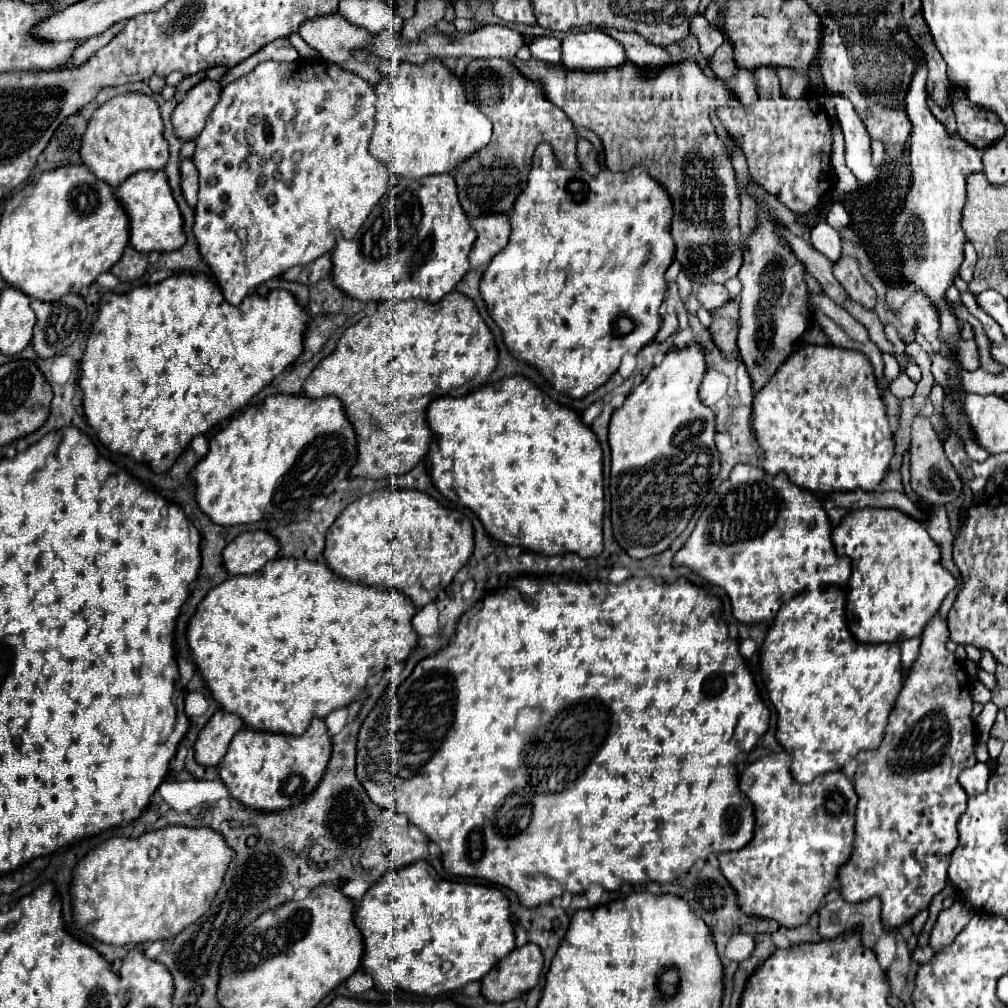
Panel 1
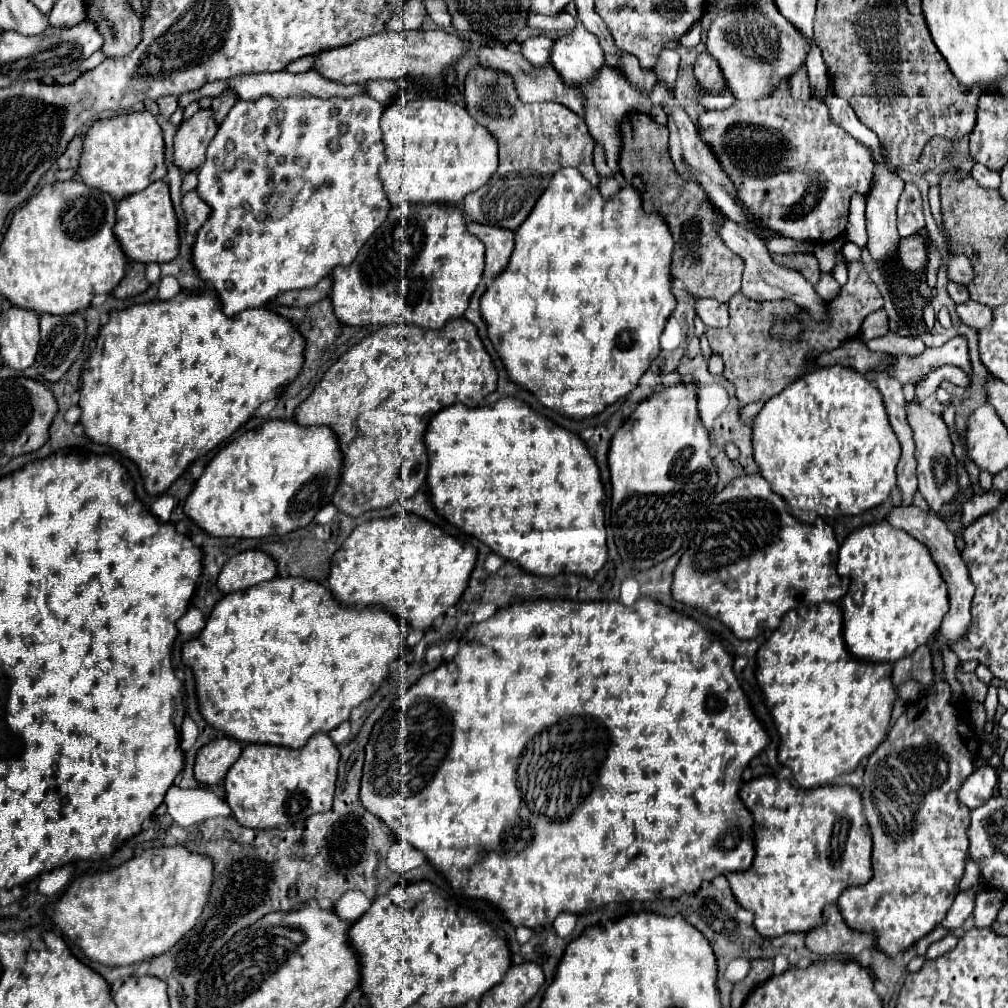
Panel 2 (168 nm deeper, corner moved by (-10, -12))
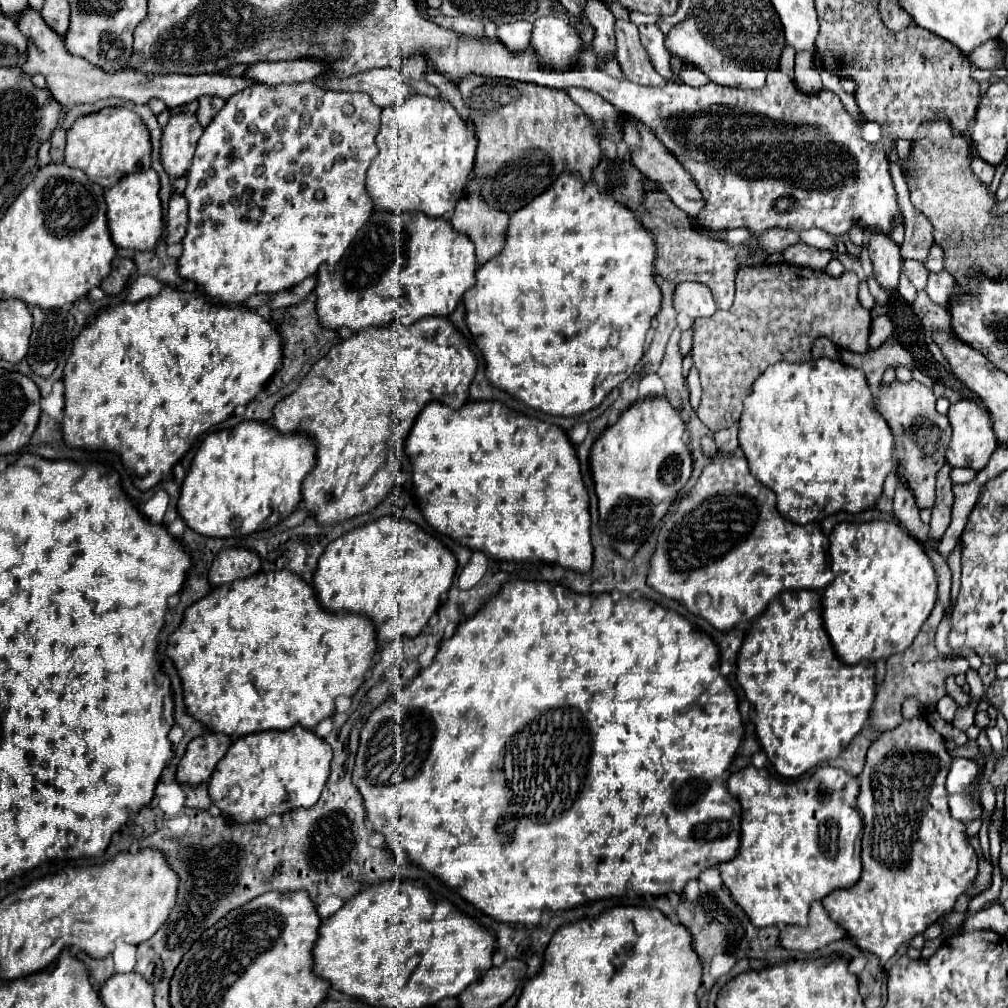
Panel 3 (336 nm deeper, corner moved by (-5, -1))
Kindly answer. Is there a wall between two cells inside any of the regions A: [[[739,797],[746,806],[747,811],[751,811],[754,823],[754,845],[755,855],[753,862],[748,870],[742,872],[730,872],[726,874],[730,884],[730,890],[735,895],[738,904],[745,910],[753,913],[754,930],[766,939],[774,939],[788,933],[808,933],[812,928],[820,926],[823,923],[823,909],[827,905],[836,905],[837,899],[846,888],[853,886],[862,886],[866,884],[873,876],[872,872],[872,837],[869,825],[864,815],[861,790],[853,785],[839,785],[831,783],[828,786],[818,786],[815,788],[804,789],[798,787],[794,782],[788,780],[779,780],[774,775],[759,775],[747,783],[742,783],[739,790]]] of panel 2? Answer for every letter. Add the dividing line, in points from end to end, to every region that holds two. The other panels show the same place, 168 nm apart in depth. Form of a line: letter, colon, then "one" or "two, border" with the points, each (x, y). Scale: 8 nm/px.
A: one

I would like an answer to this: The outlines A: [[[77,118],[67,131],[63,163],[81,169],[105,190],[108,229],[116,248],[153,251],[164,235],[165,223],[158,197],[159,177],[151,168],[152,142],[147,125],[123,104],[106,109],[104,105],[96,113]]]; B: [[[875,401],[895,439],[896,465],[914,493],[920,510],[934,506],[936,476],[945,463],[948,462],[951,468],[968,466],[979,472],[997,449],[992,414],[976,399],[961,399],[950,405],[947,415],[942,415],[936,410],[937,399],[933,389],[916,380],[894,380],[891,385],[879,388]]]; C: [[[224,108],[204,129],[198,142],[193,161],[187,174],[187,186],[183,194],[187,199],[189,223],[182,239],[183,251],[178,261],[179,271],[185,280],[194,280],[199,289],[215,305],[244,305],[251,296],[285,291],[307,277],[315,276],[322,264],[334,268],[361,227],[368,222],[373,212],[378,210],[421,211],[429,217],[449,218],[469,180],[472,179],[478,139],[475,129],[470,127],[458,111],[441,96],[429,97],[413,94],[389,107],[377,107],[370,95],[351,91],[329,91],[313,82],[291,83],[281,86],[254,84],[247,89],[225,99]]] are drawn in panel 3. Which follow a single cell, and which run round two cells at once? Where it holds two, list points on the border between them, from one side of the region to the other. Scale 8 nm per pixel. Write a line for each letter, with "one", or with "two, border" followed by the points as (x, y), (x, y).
A: two, border (151, 168), (141, 172), (126, 174), (112, 186), (104, 189)
B: two, border (947, 415), (950, 426), (950, 439), (945, 448), (945, 459), (947, 461)
C: two, border (382, 108), (379, 129), (375, 135), (378, 150), (367, 168), (364, 182), (375, 210)

